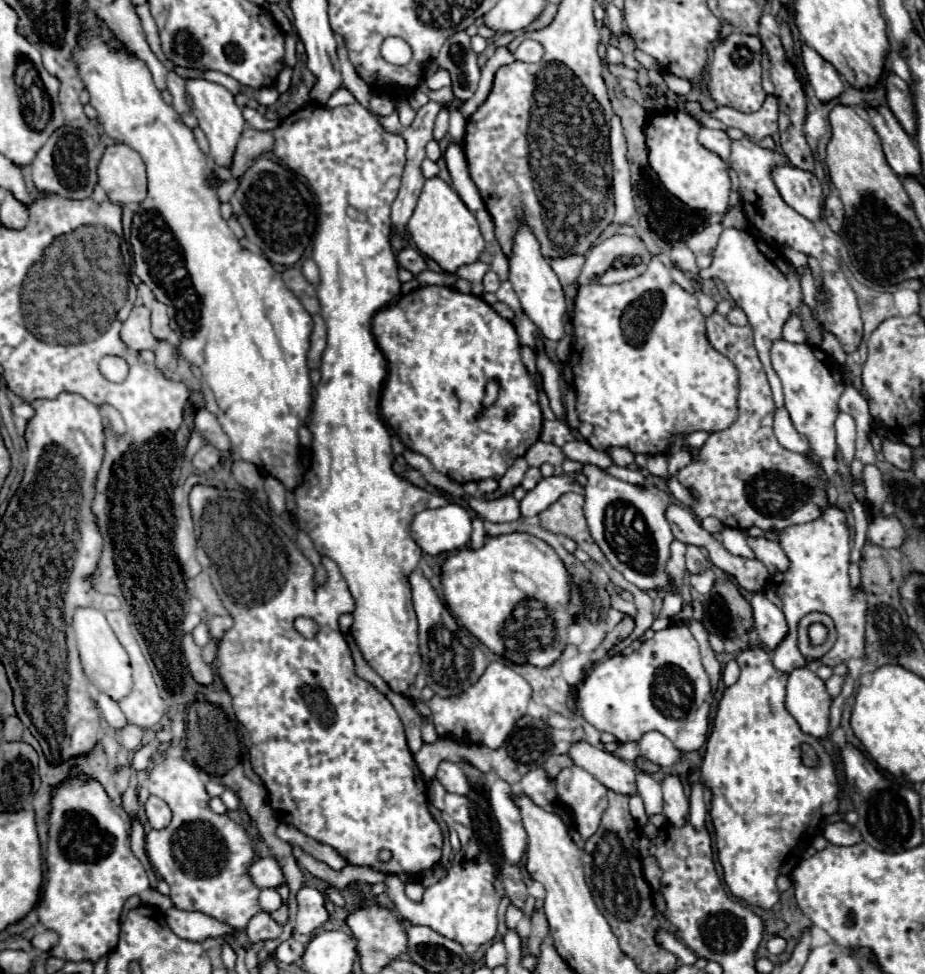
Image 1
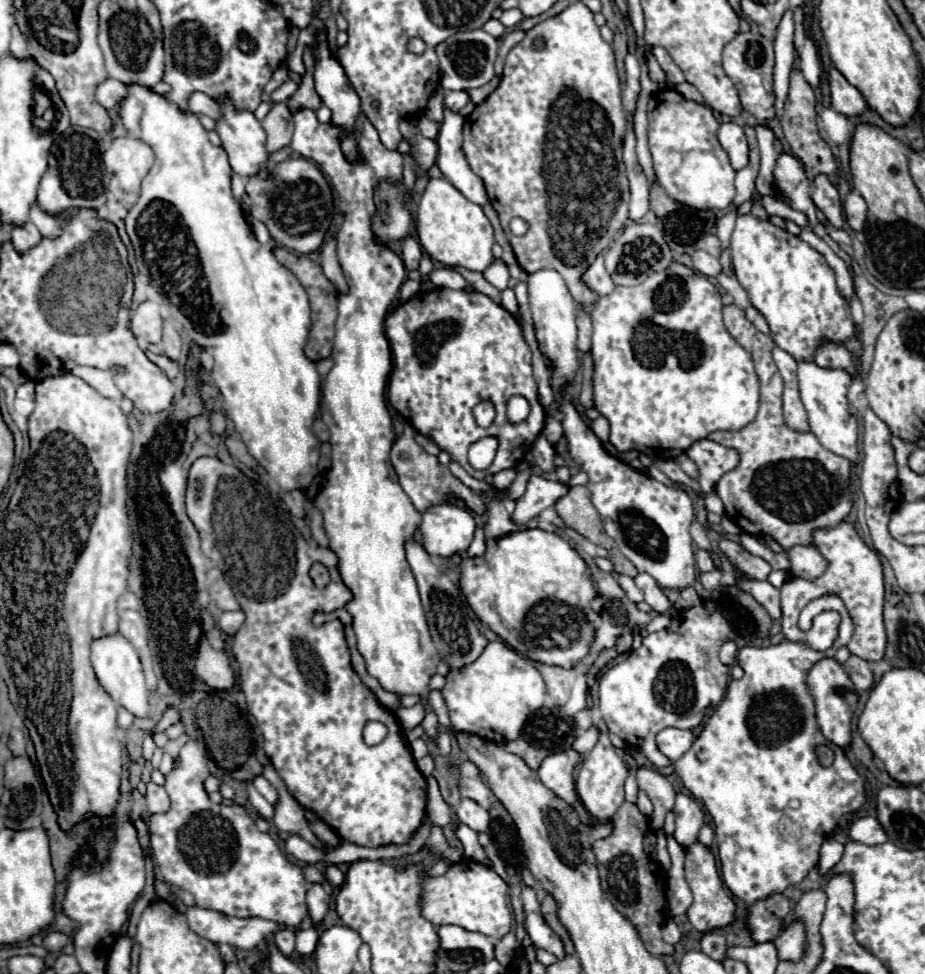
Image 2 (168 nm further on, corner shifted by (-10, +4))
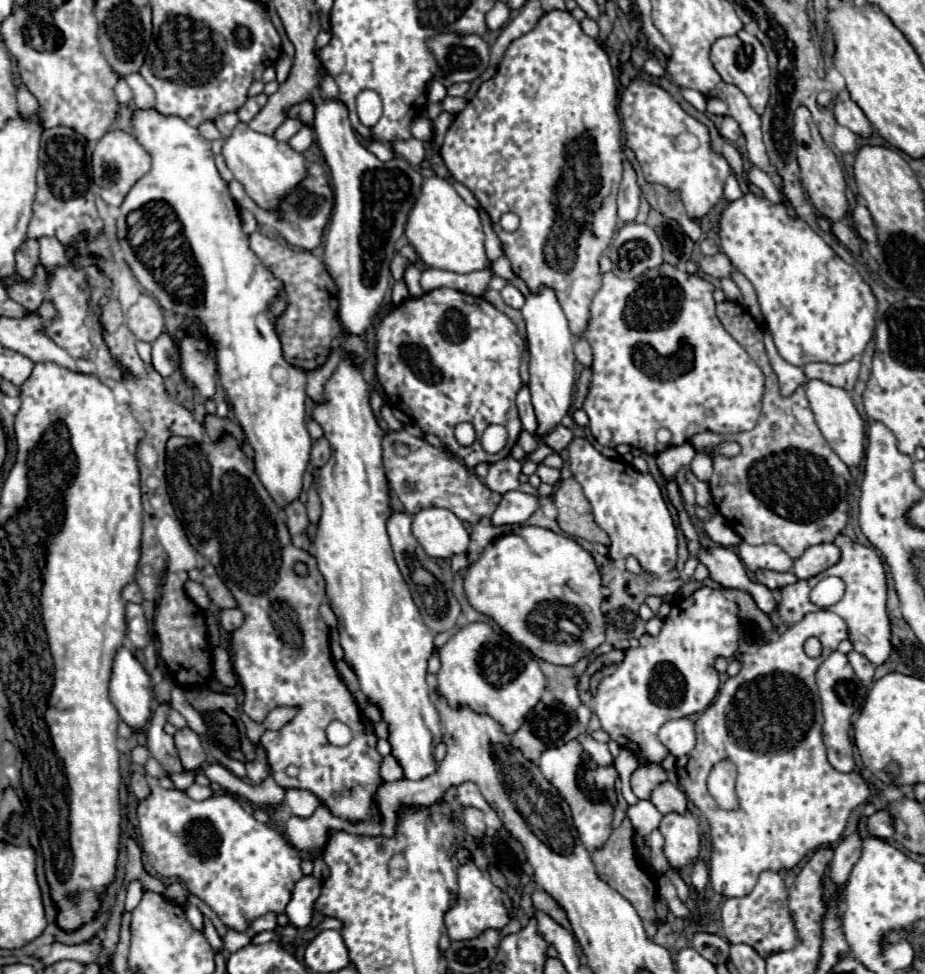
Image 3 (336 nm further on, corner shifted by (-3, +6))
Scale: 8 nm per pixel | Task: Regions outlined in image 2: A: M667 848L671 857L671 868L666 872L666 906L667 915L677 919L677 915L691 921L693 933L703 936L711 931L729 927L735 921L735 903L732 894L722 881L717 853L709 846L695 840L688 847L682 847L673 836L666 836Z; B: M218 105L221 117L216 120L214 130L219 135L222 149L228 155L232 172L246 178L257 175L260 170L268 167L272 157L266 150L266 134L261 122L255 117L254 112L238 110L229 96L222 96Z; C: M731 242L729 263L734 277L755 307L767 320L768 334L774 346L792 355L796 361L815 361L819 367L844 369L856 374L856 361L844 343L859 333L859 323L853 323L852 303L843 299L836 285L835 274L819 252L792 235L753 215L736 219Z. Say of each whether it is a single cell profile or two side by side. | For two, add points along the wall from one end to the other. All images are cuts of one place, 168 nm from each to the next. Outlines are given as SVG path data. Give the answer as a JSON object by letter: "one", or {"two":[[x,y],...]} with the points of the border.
{"A":{"two":[[684,847],[683,875],[692,895],[692,903],[686,910],[685,917]]},"B":"one","C":{"two":[[843,344],[826,339],[814,351],[812,359]]}}

